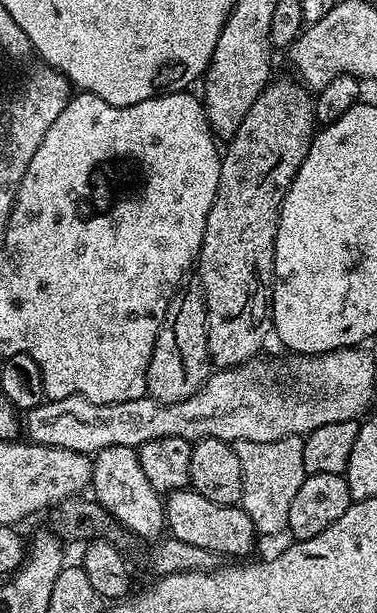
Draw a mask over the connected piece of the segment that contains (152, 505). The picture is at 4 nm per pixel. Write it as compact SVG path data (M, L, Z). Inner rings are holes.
M112 446L97 451L92 455L91 461L92 497L101 503L114 523L130 530L137 538L160 539L166 529L165 504L162 495L155 488L151 488L151 480L147 480L147 475L143 472L140 453L131 446Z

